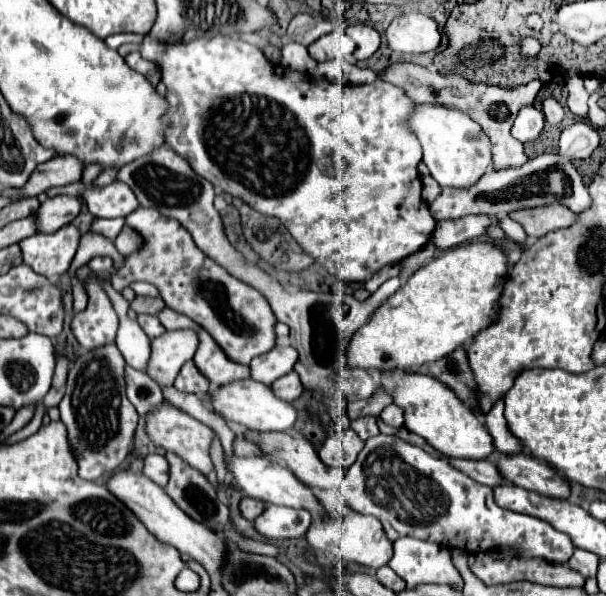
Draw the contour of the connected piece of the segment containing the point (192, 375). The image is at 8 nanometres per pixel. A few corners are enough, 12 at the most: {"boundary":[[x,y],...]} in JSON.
{"boundary":[[187,361],[175,379],[183,393],[203,397],[209,393],[209,379]]}

